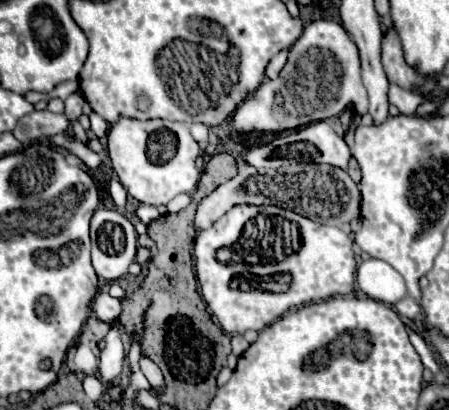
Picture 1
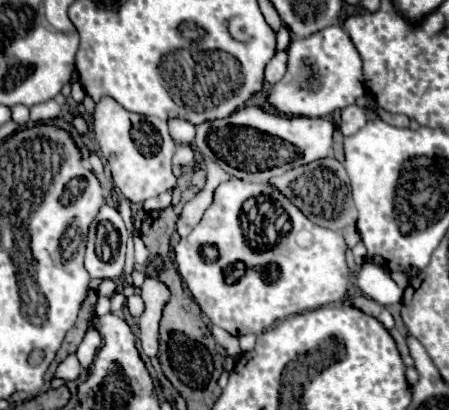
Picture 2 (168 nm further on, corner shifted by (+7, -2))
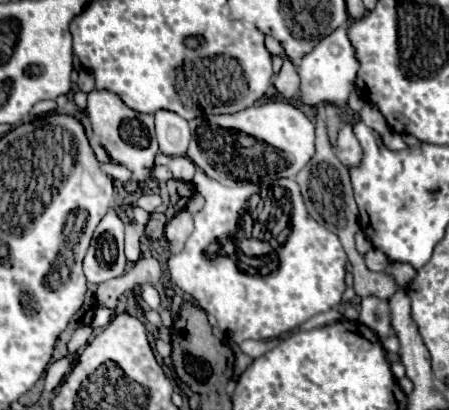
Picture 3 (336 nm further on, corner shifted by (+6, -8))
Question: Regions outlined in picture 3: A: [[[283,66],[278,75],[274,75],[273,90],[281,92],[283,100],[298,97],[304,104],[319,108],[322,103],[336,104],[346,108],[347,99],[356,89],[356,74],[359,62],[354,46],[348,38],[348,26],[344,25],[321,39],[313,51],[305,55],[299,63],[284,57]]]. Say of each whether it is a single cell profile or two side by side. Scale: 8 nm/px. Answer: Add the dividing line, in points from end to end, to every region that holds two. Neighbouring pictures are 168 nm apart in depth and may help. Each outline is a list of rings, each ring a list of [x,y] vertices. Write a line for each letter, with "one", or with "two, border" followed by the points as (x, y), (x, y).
A: two, border (297, 64), (295, 68), (299, 76), (298, 96)

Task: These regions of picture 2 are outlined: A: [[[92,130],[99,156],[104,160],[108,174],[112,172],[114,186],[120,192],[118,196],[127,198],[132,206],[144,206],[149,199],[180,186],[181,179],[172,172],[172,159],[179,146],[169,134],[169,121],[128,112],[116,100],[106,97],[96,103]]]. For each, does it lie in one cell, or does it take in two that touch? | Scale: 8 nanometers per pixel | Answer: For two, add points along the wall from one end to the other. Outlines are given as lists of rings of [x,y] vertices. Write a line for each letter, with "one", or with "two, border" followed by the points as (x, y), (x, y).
A: one

